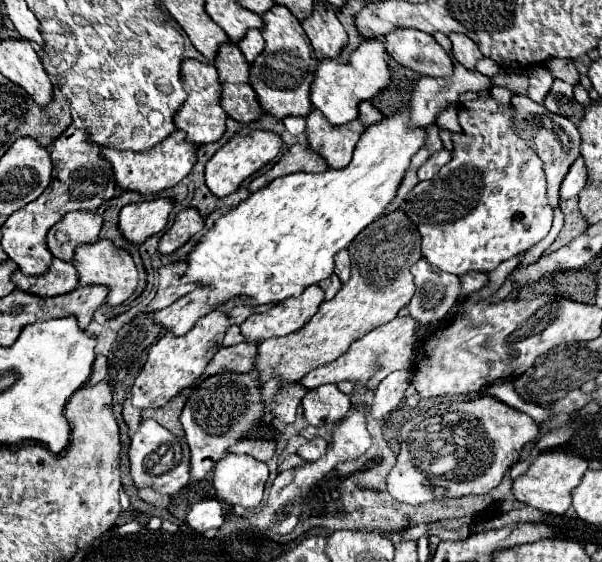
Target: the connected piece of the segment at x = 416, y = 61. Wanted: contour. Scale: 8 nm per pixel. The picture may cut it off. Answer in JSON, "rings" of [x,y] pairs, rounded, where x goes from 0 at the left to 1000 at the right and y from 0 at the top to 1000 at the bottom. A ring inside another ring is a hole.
{"rings":[[[666,50],[640,64],[640,82],[653,107],[686,128],[716,139],[739,139],[752,132],[752,107],[716,60]]]}

